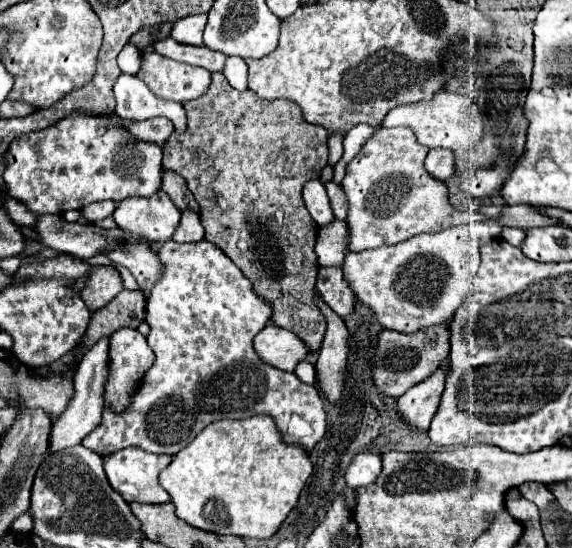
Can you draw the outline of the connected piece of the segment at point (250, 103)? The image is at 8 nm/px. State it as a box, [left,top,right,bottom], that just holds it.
[162,73,328,351]

